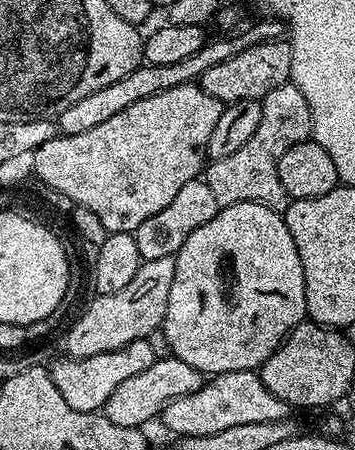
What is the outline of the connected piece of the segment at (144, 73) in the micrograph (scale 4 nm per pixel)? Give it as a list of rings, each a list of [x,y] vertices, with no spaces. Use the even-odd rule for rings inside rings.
[[[258,20],[262,21],[248,26],[243,33],[238,33],[235,37],[226,38],[226,35],[222,35],[219,41],[207,40],[206,45],[200,47],[200,51],[196,51],[196,55],[188,55],[176,63],[167,63],[165,67],[145,63],[137,65],[131,73],[116,79],[116,83],[108,83],[108,87],[100,87],[100,91],[92,91],[92,95],[84,95],[84,99],[72,103],[72,107],[58,114],[57,132],[63,137],[81,135],[91,127],[97,127],[99,123],[112,119],[112,115],[120,115],[120,111],[132,107],[132,103],[140,103],[140,99],[148,99],[148,95],[160,95],[160,91],[168,91],[171,87],[197,82],[204,75],[204,71],[208,71],[208,67],[213,67],[215,63],[224,63],[224,59],[232,59],[232,55],[240,55],[240,51],[248,51],[248,47],[256,47],[265,41],[276,41],[283,36],[284,26],[281,21]]]

